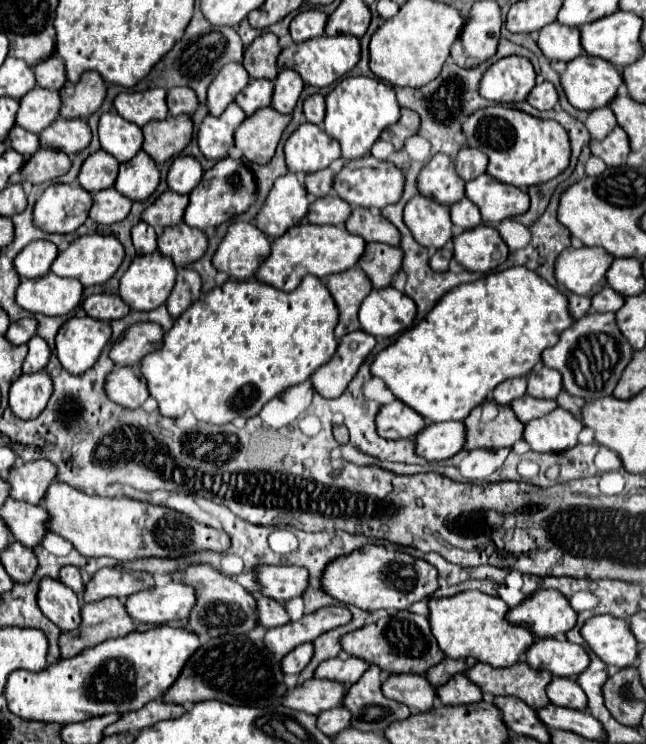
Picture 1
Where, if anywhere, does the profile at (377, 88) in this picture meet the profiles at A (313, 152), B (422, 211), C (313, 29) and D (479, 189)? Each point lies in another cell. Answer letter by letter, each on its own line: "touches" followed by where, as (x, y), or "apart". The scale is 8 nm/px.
A: touches (332, 137)
B: apart
C: apart
D: apart

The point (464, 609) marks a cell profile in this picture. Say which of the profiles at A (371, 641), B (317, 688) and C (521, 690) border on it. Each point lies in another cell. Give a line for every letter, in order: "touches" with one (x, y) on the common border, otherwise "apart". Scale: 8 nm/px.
A: touches (434, 637)
B: apart
C: touches (495, 666)

